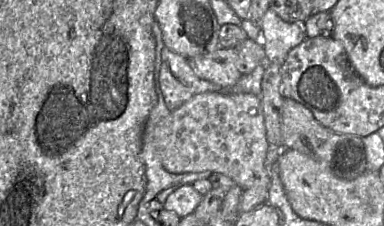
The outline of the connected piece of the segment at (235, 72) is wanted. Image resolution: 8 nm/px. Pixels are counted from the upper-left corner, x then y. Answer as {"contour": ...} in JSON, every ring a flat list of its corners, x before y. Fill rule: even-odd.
{"contour":[[219,48,214,52,188,59,188,62,201,78,220,86,232,86,243,75,236,66,237,49]]}

